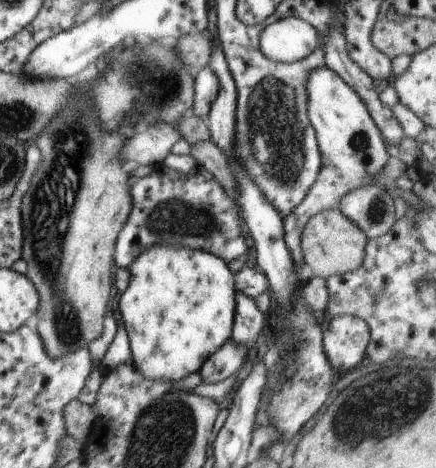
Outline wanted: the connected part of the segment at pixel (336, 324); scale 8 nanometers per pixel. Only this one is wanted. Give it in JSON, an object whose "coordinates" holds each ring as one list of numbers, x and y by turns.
{"coordinates":[[354,316,331,318,330,325,323,333,322,350,332,366,332,371,350,370,367,355,371,341,368,323]]}

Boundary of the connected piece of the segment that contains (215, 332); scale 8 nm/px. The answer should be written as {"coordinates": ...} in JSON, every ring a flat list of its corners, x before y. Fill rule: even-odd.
{"coordinates":[[150,246,130,264,130,283,121,294,119,309,126,329,132,364,136,370,152,380,182,380,190,372,198,372,216,350,220,350,232,336,236,314,234,274,228,265,214,254,177,246]]}

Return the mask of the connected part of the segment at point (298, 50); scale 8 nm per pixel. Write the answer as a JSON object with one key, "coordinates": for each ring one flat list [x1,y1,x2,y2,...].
{"coordinates":[[286,17,266,26,259,43,262,54,268,60,282,63,300,61,321,46,316,28,294,17]]}

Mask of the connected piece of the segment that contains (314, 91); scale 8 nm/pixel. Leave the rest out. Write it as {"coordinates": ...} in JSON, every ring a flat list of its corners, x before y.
{"coordinates":[[326,65,312,70,308,74,306,94,308,94,307,114,315,130,322,168,306,198,286,218,283,218,286,246,293,263,300,270,305,268,304,273,308,273,308,268,302,256,301,234,303,228,310,222,310,218,314,218,324,210,338,209,342,198,350,191,374,184,378,186,376,176,388,164,391,154,391,149,386,146,379,128,366,110,366,103,334,70,330,70]]}

